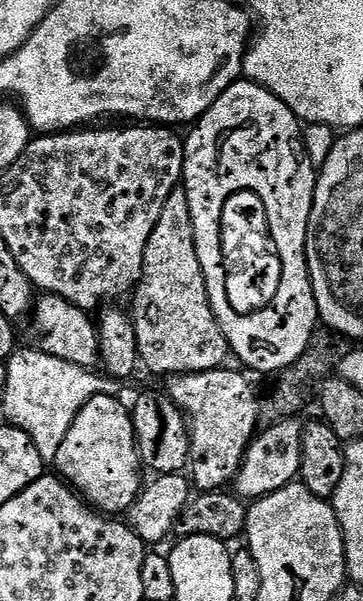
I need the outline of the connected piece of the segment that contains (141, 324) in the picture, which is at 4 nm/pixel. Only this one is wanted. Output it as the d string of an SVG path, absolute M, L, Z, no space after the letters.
M177 189L170 193L162 209L162 217L150 233L150 241L144 254L144 276L140 278L134 292L136 312L130 318L136 325L136 352L140 354L140 363L148 366L156 375L190 375L194 371L214 371L225 366L230 359L230 348L220 326L216 324L214 313L208 306L208 290L198 261L198 249L194 241L194 225L190 217L190 205L186 193Z

